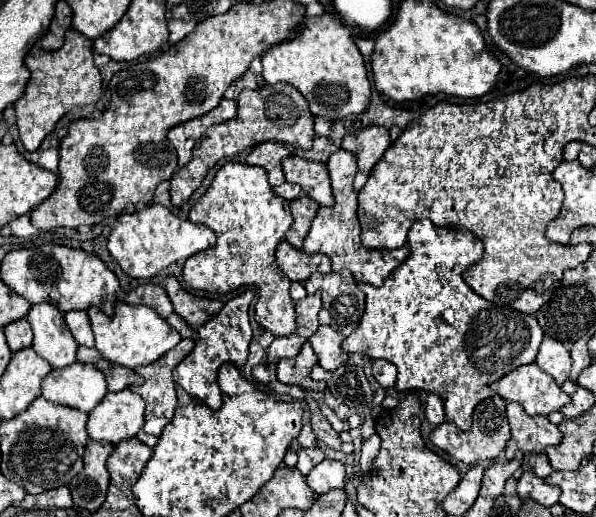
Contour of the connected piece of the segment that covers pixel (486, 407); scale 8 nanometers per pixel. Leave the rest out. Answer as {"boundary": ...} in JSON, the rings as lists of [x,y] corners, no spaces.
{"boundary":[[[499,395],[481,401],[475,411],[473,411],[473,427],[471,431],[463,433],[459,427],[455,427],[455,423],[443,421],[441,425],[437,425],[431,433],[431,443],[443,451],[447,451],[451,457],[467,463],[467,465],[477,465],[481,461],[495,461],[503,451],[505,445],[509,441],[509,425],[507,425],[507,417],[505,417],[505,401],[499,399]]]}

